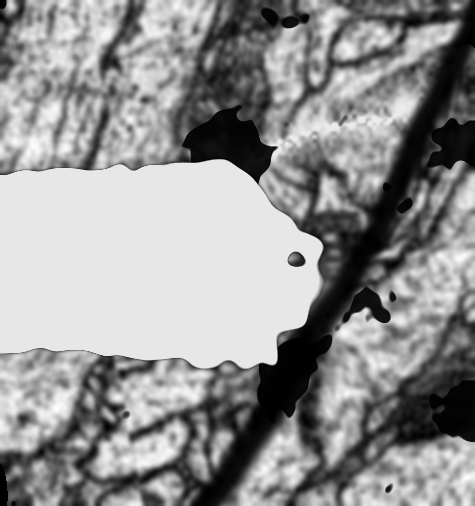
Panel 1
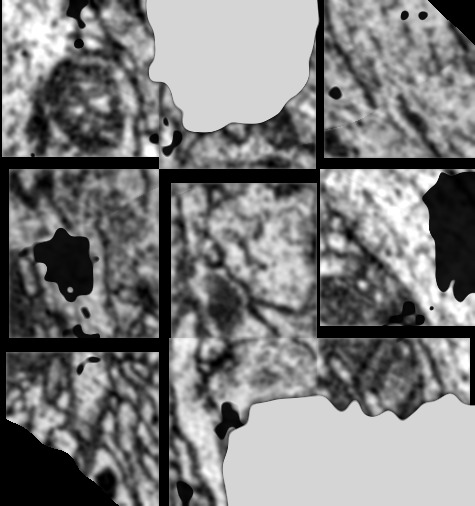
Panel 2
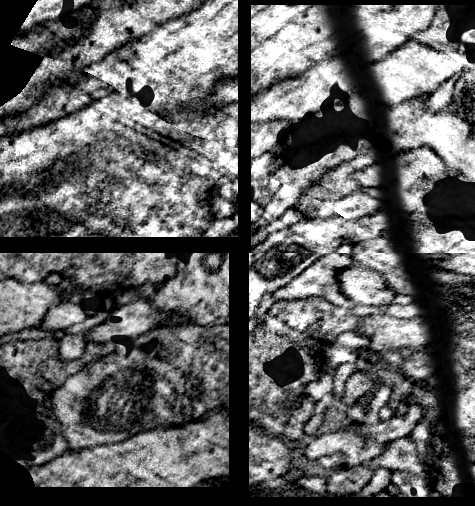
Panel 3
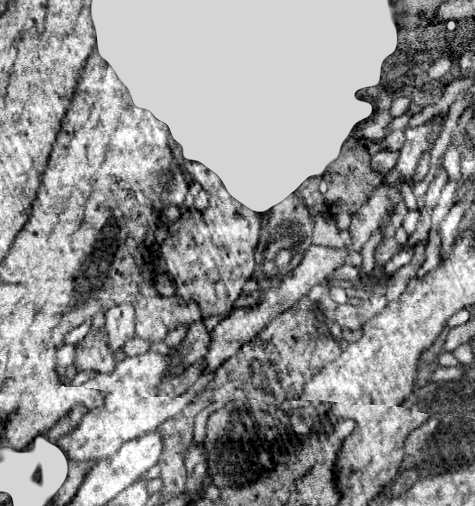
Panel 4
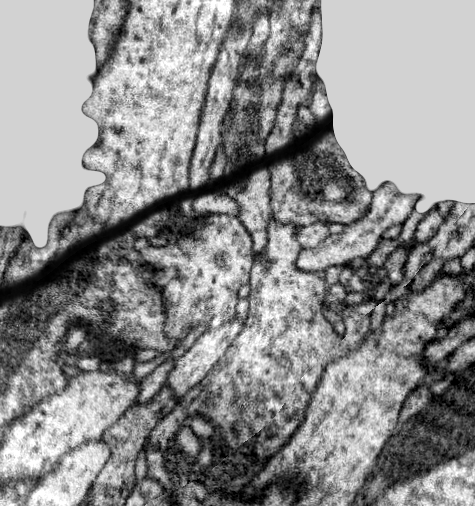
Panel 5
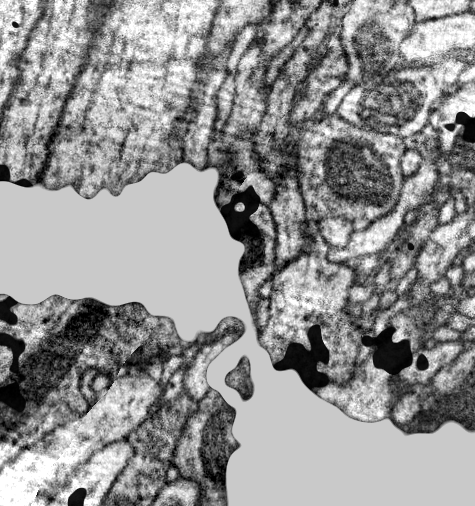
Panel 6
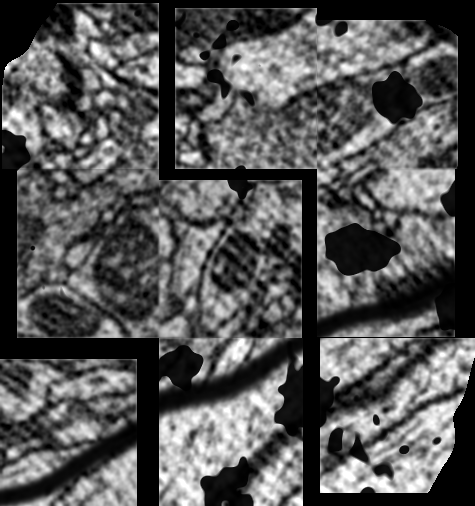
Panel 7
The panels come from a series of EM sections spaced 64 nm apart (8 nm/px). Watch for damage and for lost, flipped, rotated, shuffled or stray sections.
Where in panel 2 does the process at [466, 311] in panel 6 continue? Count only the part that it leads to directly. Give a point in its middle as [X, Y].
[62, 403]

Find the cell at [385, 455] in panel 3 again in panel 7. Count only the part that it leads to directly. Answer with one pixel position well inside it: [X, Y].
[99, 50]

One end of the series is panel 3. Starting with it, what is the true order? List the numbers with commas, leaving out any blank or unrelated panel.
3, 7, 6, 5, 2, 4, 1

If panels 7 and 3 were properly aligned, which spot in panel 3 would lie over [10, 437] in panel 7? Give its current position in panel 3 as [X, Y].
[441, 121]

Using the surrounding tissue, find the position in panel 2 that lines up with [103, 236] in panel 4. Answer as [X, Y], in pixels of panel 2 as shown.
[340, 146]

